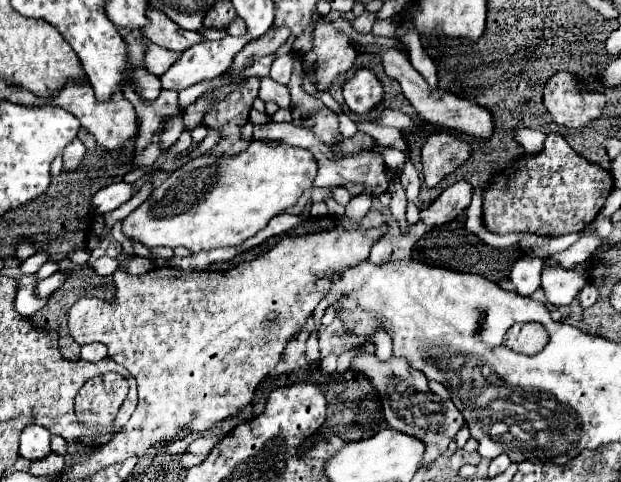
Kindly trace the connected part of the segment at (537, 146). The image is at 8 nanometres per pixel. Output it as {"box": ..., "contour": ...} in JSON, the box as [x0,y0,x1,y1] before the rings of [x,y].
{"box":[515,128,545,152],"contour":[[[519,128],[515,130],[515,140],[525,148],[525,152],[539,152],[545,142],[545,134],[531,128]]]}

